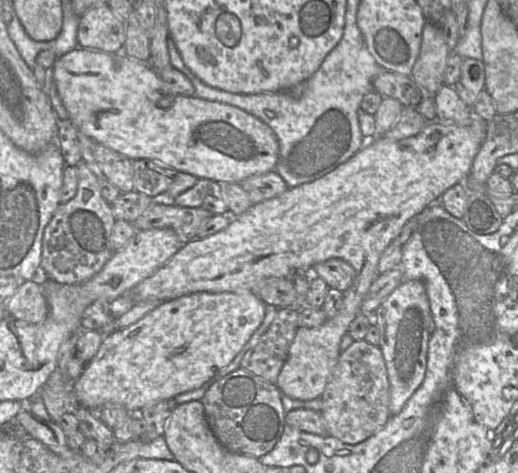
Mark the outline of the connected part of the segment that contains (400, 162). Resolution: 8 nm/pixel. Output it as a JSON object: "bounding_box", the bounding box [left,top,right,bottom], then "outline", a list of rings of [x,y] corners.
{"bounding_box":[129,122,482,400],"outline":[[[428,122],[416,135],[401,140],[386,137],[367,138],[363,147],[346,162],[312,182],[288,188],[282,195],[254,204],[222,231],[206,238],[196,238],[168,260],[154,275],[129,292],[135,300],[170,301],[196,292],[251,292],[255,284],[268,277],[290,280],[295,272],[311,272],[312,267],[329,258],[341,258],[355,270],[354,281],[343,292],[338,314],[317,328],[299,327],[276,386],[295,400],[320,398],[340,355],[340,342],[350,323],[360,313],[361,303],[378,273],[379,259],[404,225],[431,203],[439,202],[450,187],[471,175],[474,157],[482,143],[476,141],[469,126]]]}

